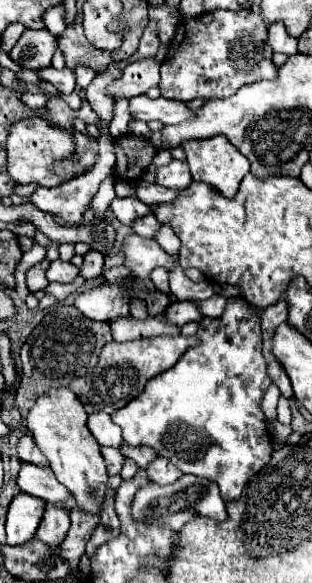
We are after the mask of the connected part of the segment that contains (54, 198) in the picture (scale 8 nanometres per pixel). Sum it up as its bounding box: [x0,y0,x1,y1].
[30,127,116,224]

